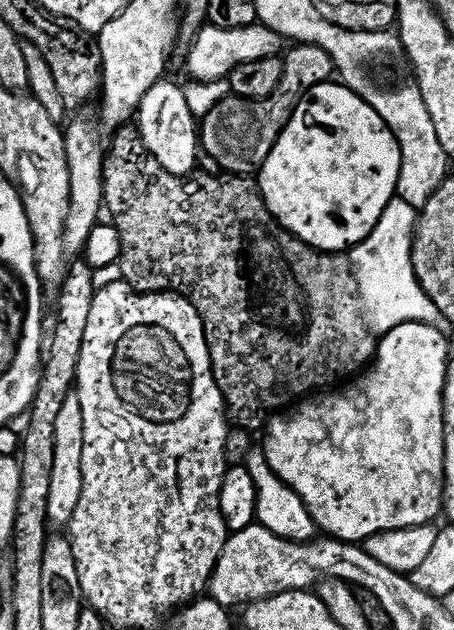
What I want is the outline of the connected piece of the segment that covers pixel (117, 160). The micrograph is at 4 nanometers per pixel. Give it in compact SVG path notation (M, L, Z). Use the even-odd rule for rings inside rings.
M122 124L112 135L114 137L108 138L107 148L104 150L102 195L104 208L106 210L109 208L108 220L117 229L118 243L121 245L120 276L139 293L172 291L178 297L186 297L193 304L203 323L205 342L209 348L209 366L213 368L213 378L217 381L221 400L225 403L225 411L232 424L234 421L241 429L260 430L274 413L292 406L298 399L314 391L328 390L352 378L372 362L375 356L375 334L366 318L365 307L361 304L357 276L354 275L353 267L344 252L314 249L312 245L300 241L294 233L287 232L271 215L271 211L265 205L261 188L257 186L252 176L224 171L213 172L214 174L193 171L186 176L172 174L148 152L138 130L132 124Z

